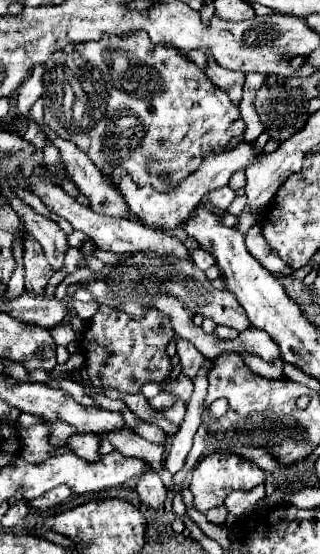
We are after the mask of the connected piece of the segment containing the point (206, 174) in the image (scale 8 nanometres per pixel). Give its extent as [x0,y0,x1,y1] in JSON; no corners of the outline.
[113,144,259,230]

